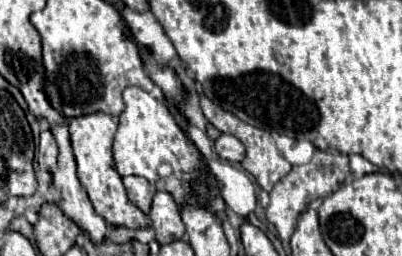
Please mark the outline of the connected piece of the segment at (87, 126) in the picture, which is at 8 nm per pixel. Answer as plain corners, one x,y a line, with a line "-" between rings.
91,113
91,115
81,115
69,121
69,135
71,135
71,145
73,153
77,159
77,177
81,185
87,189
87,195
93,203
93,209
111,225
123,225
129,229
137,227
147,227
149,217
141,213
129,199
121,181
121,175
115,169
115,161
111,155
111,145
113,145
113,135
117,131
117,121
111,115
103,113

